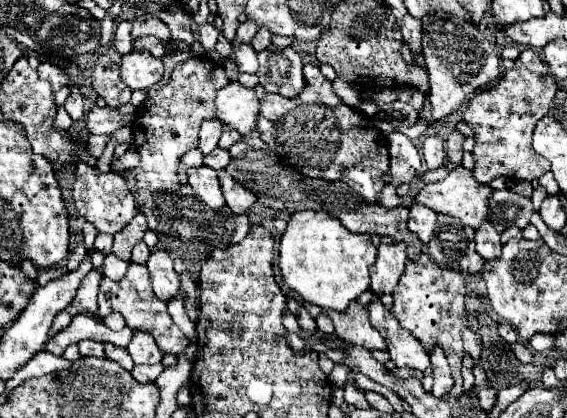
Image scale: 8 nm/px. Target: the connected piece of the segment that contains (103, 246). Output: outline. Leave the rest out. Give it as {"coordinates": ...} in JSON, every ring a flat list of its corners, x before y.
{"coordinates":[[99,233,97,239,95,239,95,249,103,255,109,255,111,249,113,249,113,235,107,235,107,233]]}

